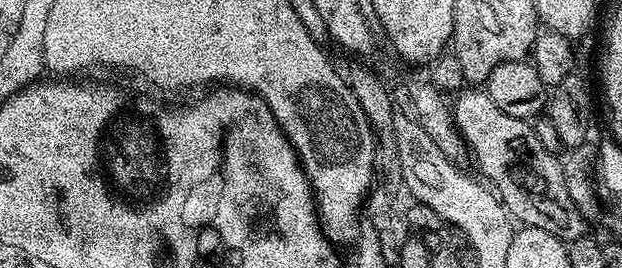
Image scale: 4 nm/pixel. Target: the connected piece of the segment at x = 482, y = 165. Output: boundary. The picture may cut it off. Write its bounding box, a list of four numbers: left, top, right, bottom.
[451,88,587,240]

